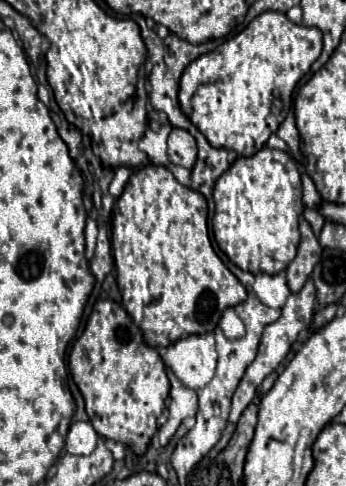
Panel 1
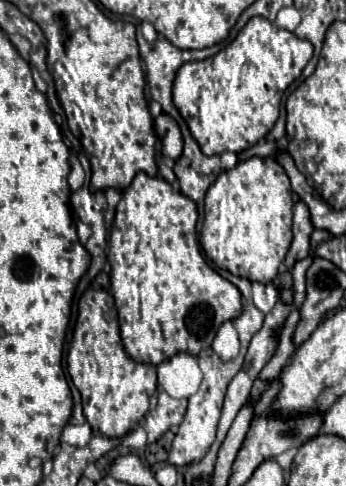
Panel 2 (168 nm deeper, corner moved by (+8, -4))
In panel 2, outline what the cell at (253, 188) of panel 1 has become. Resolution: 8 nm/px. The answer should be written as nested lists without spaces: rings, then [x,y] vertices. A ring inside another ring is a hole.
[[[252,157],[238,163],[230,171],[222,171],[220,177],[210,185],[204,205],[204,225],[200,231],[200,245],[204,255],[220,269],[232,275],[246,277],[258,283],[272,283],[278,273],[288,247],[292,243],[292,191],[290,181],[282,165],[272,157]]]

